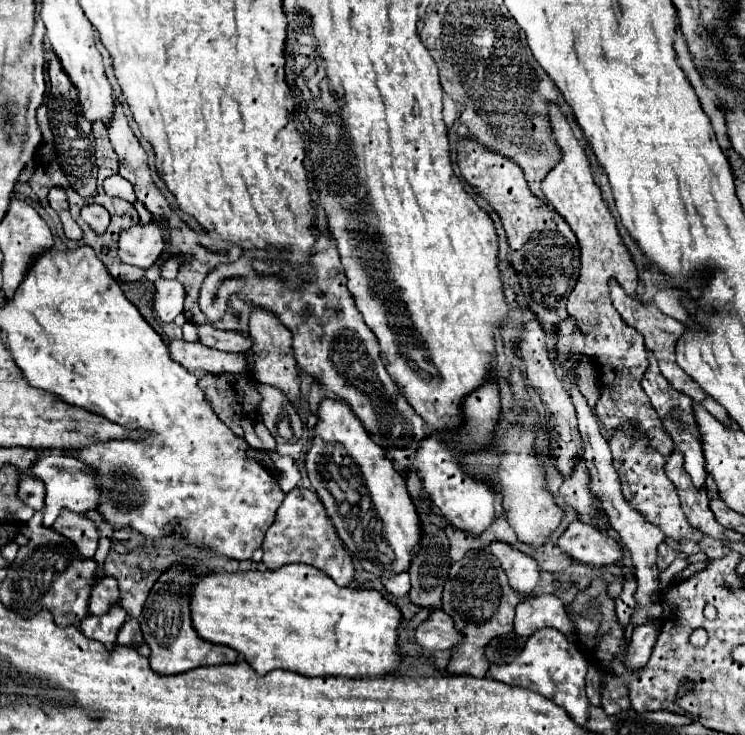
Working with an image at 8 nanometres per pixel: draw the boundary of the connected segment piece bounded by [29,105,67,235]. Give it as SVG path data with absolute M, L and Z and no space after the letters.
M41 105L37 109L37 123L39 123L39 129L41 129L41 135L43 135L43 143L37 147L37 153L35 153L35 163L37 163L37 169L35 173L31 175L29 179L29 185L31 189L35 191L35 195L39 197L41 205L45 207L45 211L53 217L53 221L57 223L57 229L59 229L59 235L61 235L61 227L59 227L59 217L55 215L55 211L49 207L49 201L47 201L47 193L53 185L61 185L67 189L67 177L61 173L59 169L59 163L55 159L55 147L53 147L53 135L51 135L51 127L49 127L49 119L47 119L47 107Z

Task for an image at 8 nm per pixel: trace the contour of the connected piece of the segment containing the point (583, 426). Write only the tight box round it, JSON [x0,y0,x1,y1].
[569,383,665,607]

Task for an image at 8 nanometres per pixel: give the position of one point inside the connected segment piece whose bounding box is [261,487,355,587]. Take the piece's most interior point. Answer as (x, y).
(298, 535)

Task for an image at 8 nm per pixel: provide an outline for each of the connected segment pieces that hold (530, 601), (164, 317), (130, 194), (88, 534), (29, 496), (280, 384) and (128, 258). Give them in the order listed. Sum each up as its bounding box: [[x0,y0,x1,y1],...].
[[515,595,575,637],[155,279,183,323],[103,174,136,204],[53,511,99,557],[19,473,45,511],[249,307,301,401],[119,219,165,267]]

